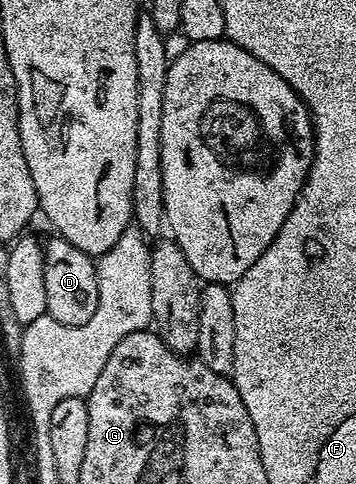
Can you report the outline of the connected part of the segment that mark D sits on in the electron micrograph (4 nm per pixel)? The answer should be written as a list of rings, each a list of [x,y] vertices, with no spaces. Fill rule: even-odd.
[[[52,235],[44,245],[44,278],[47,316],[70,327],[90,323],[100,302],[100,277],[96,273],[96,261],[93,258],[71,245],[66,238]]]

